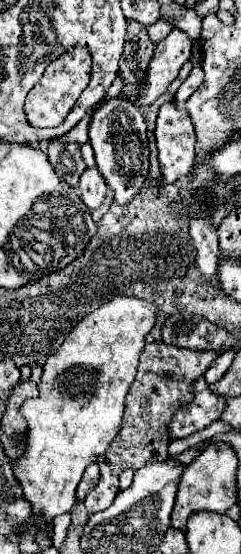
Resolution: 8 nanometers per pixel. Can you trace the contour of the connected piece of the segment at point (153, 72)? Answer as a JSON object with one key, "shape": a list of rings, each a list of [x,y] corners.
{"shape":[[[173,29],[161,43],[157,43],[145,77],[145,91],[137,97],[141,107],[151,107],[151,103],[167,91],[171,81],[179,75],[181,65],[191,57],[191,47],[193,41],[179,29]]]}

